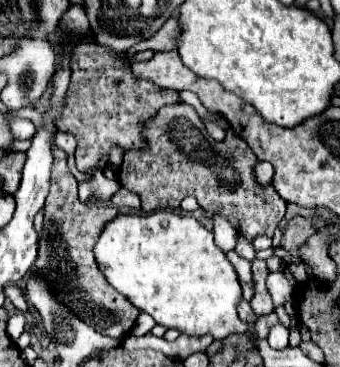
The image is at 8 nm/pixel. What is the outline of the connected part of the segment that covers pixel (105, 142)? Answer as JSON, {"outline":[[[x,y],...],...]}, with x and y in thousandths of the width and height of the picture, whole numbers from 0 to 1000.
{"outline":[[[506,44],[441,109],[424,109],[412,120],[400,120],[388,136],[371,136],[359,147],[335,147],[335,142],[282,142],[282,120],[271,120],[271,104],[247,109],[247,120],[224,120],[218,142],[212,142],[212,218],[206,218],[206,240],[200,240],[200,262],[194,262],[194,300],[188,316],[176,316],[171,327],[171,354],[218,365],[224,387],[229,387],[229,409],[224,409],[224,452],[235,469],[265,469],[271,458],[288,452],[294,436],[318,441],[318,403],[329,392],[353,392],[365,409],[388,409],[388,403],[424,403],[424,381],[412,371],[412,349],[418,349],[418,327],[429,327],[435,316],[453,316],[465,305],[471,289],[482,283],[518,283],[529,278],[524,251],[494,245],[482,251],[476,240],[465,240],[459,229],[435,229],[424,218],[400,218],[382,191],[376,174],[359,169],[353,153],[365,147],[394,147],[412,136],[506,136],[506,114],[524,114],[535,98],[529,87],[529,54],[524,44]]]}

